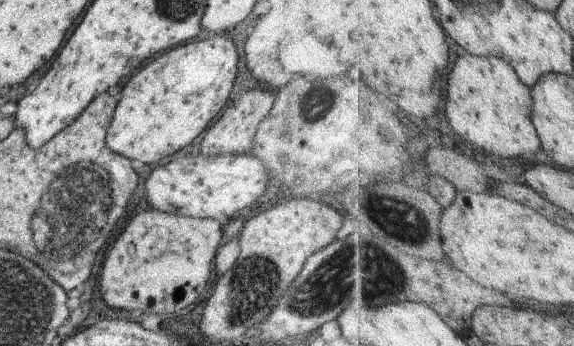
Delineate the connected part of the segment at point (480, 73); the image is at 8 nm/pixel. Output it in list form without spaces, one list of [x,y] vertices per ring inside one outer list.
[[[473,54],[461,56],[449,76],[447,114],[453,128],[465,140],[501,158],[516,158],[541,148],[538,132],[531,122],[531,90],[503,58],[481,58]]]

